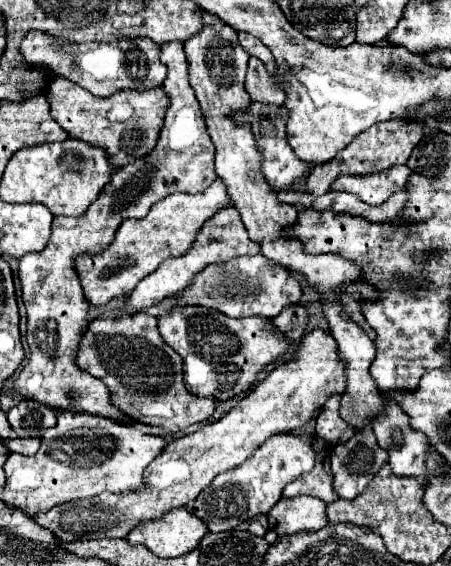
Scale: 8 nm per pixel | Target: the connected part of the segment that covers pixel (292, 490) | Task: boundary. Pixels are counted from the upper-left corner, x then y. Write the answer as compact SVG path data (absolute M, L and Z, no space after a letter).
M313 438L313 450L317 452L317 460L311 472L301 474L297 480L289 482L283 488L283 496L281 498L293 498L293 496L317 496L323 502L335 502L339 496L333 492L333 474L331 474L331 466L329 466L329 456L333 452L333 444L329 444L323 438Z

